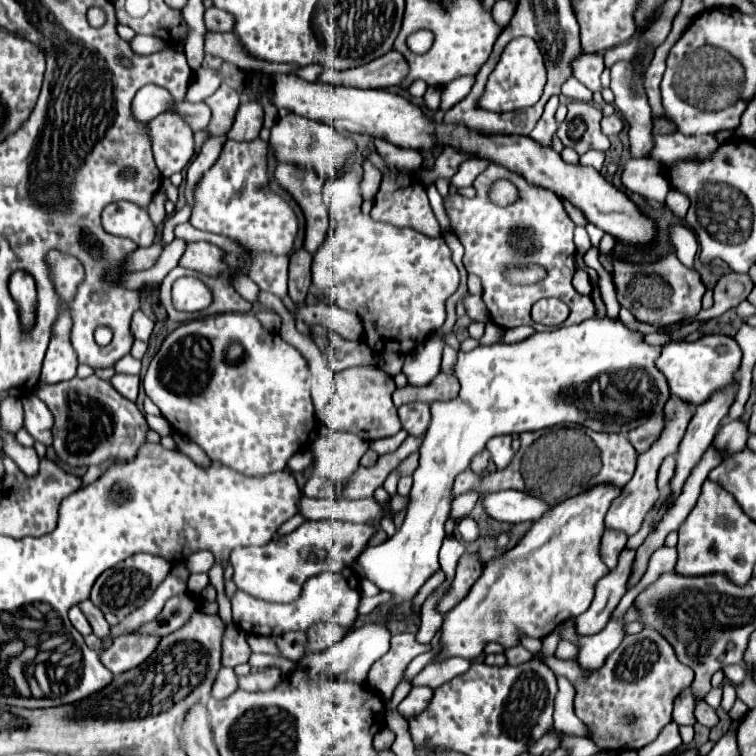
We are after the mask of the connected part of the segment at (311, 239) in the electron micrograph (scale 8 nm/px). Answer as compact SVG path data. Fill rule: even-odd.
M290 162L278 164L276 180L300 204L300 208L306 216L304 250L314 254L324 244L324 240L332 228L328 206L322 200L322 188L324 188L326 180L312 170L306 170L304 166L296 166Z

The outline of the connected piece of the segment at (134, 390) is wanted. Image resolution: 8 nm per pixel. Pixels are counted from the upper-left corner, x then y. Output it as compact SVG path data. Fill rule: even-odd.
M116 374L112 380L112 386L128 400L136 400L138 396L138 386L140 386L140 378L138 376L128 376L128 374Z

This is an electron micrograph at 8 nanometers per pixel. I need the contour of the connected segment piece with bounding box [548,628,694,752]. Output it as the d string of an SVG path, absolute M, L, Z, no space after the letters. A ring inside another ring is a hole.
M644 628L640 634L626 636L624 644L608 656L604 668L592 672L588 678L576 660L548 660L556 676L566 676L576 688L576 716L590 728L592 740L600 748L612 750L640 750L656 740L660 730L672 720L674 700L686 690L692 680L692 668L684 666L670 642L654 628Z

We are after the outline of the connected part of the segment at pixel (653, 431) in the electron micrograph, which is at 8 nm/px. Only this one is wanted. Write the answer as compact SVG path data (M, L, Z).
M648 420L646 424L630 430L628 432L628 440L634 446L634 450L638 454L642 454L660 438L662 430L664 430L664 420Z

